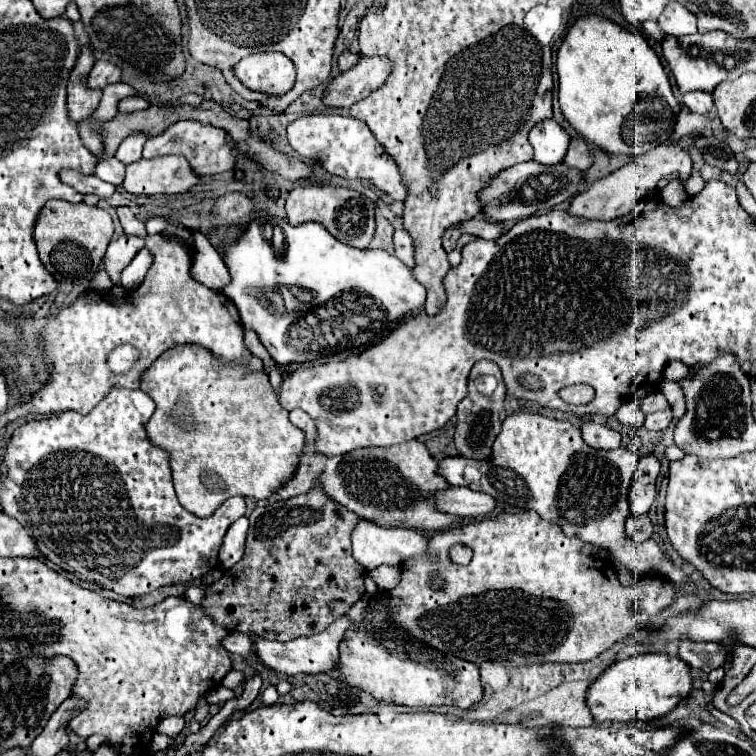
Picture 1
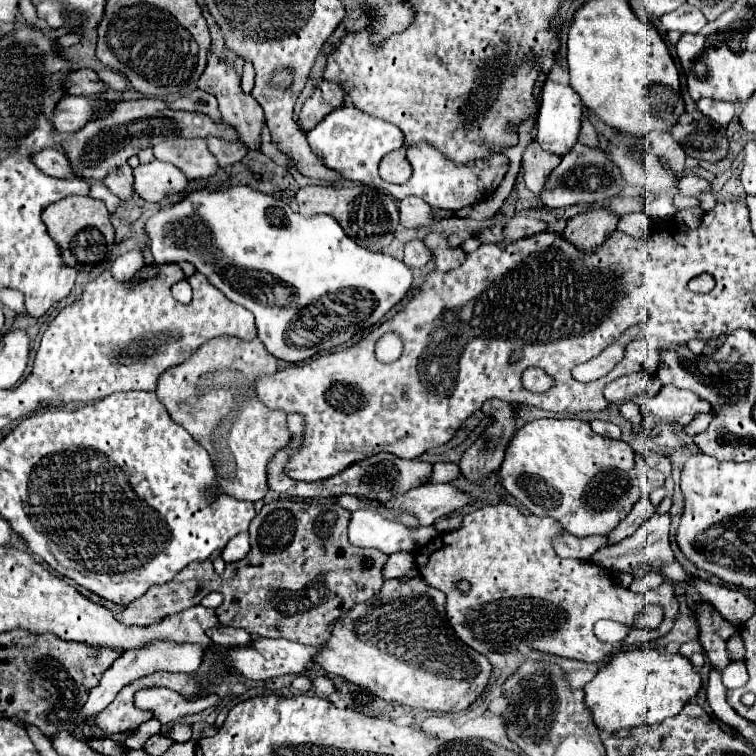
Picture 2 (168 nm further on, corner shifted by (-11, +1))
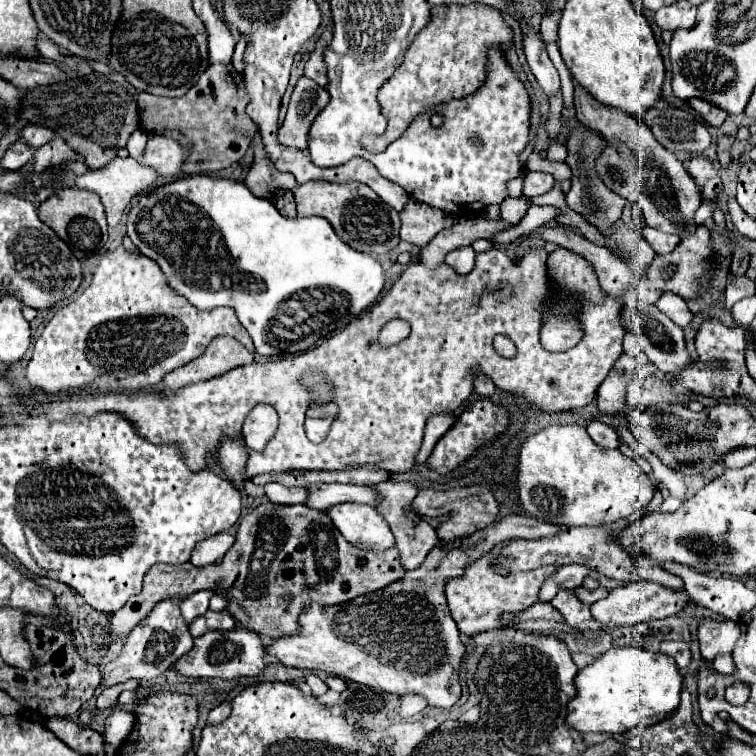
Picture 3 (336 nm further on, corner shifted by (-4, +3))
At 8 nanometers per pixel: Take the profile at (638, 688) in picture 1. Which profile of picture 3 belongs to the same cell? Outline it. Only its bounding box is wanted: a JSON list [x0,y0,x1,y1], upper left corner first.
[568,646,682,734]

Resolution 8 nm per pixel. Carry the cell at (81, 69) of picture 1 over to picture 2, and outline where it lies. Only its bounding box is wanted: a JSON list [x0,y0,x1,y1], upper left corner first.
[53,94,95,134]

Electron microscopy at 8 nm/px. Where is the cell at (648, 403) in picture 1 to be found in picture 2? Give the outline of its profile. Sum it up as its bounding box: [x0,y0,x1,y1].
[647,388,707,420]

